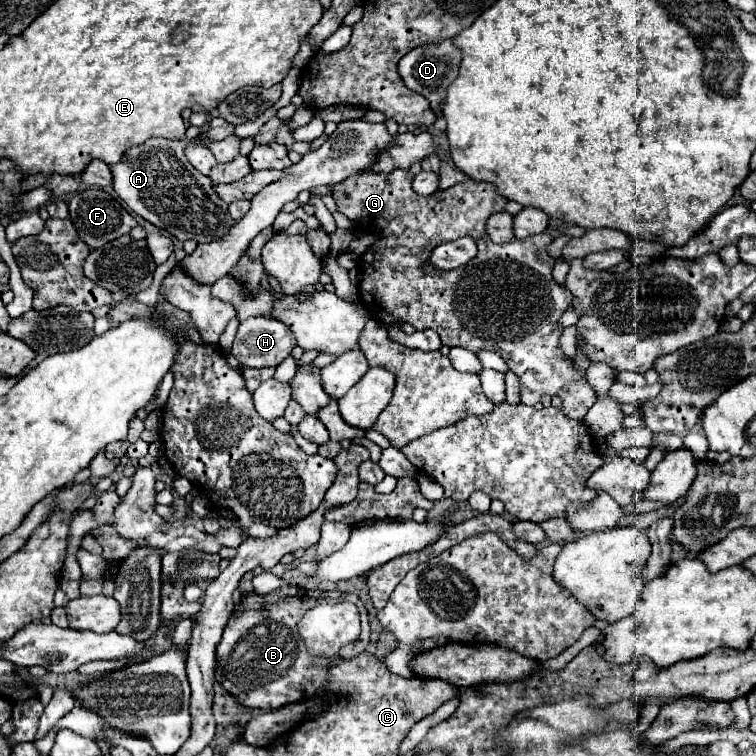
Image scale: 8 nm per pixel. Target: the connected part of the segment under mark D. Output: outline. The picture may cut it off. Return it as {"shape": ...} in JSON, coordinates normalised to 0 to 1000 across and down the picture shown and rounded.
{"shape":[[[586,53],[578,58],[562,58],[562,61],[554,61],[552,66],[544,66],[541,71],[530,77],[528,98],[541,119],[554,122],[562,130],[567,130],[570,140],[578,140],[575,151],[583,151],[583,130],[589,127],[589,114],[594,114],[594,108],[599,108],[599,103],[604,101],[607,79],[610,79],[610,69],[599,61],[597,53]]]}

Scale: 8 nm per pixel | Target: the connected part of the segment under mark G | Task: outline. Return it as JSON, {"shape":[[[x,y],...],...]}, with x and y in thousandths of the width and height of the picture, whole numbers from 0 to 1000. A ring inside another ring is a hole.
{"shape":[[[525,222],[512,230],[485,225],[478,230],[467,230],[467,235],[459,235],[456,241],[451,241],[451,246],[440,246],[440,262],[448,280],[464,288],[475,307],[496,307],[507,312],[493,325],[488,325],[488,331],[472,344],[472,357],[480,362],[480,370],[475,376],[475,392],[485,405],[488,415],[509,429],[541,426],[552,437],[573,434],[583,444],[583,452],[594,460],[607,458],[623,466],[652,463],[671,479],[673,489],[687,497],[692,534],[708,537],[721,524],[739,524],[745,529],[742,542],[747,542],[747,548],[753,548],[755,553],[771,553],[776,542],[787,534],[787,516],[776,505],[774,495],[769,495],[766,484],[739,460],[739,450],[745,442],[739,421],[755,405],[758,389],[729,368],[734,341],[724,333],[724,328],[731,320],[731,312],[718,307],[694,317],[681,315],[671,323],[655,323],[642,307],[642,294],[649,283],[665,279],[672,265],[663,262],[663,257],[649,241],[631,241],[626,235],[615,235],[604,246],[589,251],[589,257],[573,257],[562,262],[549,257],[549,251],[544,249],[544,238],[544,225]],[[610,312],[623,312],[631,320],[631,339],[618,352],[597,357],[586,368],[565,365],[557,357],[557,349],[565,344],[573,325],[586,317],[602,317]]]}

